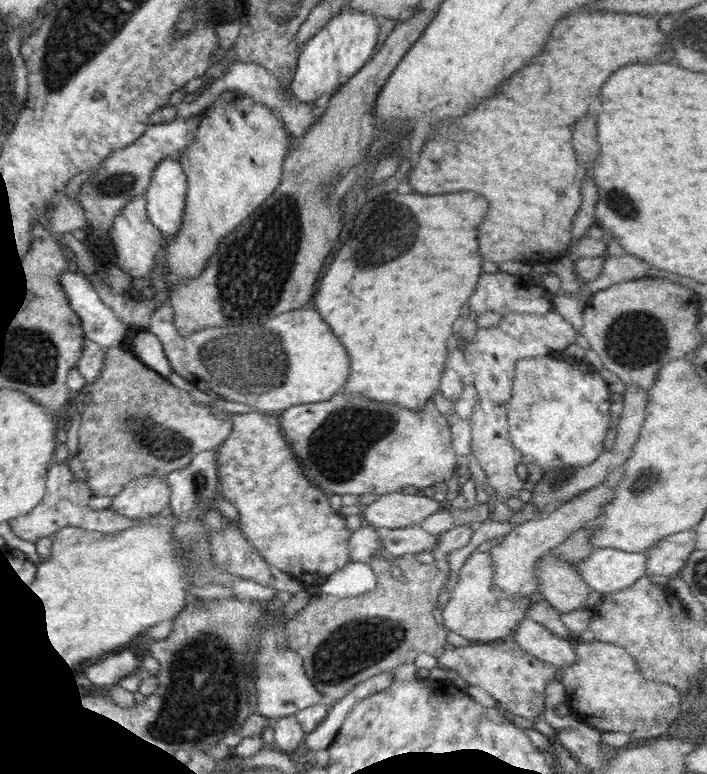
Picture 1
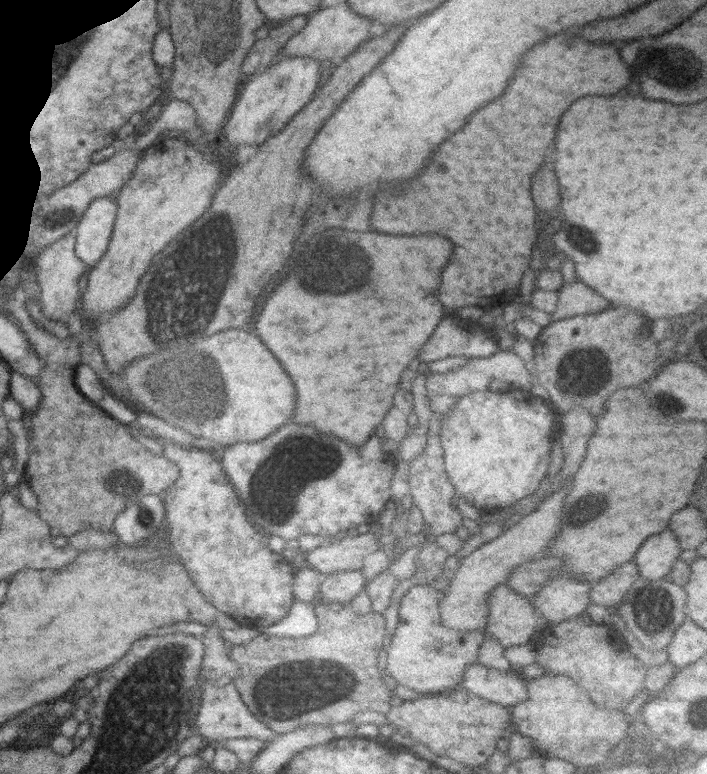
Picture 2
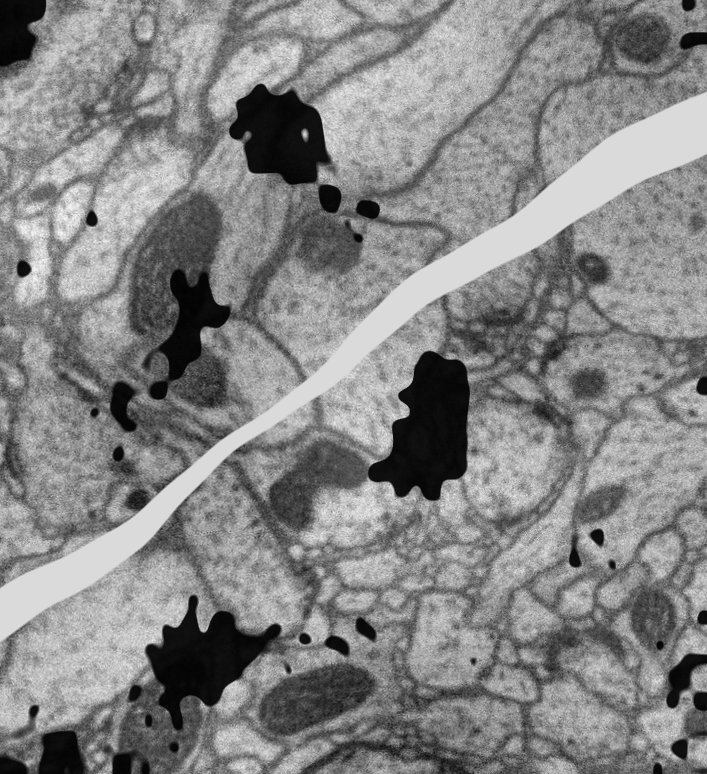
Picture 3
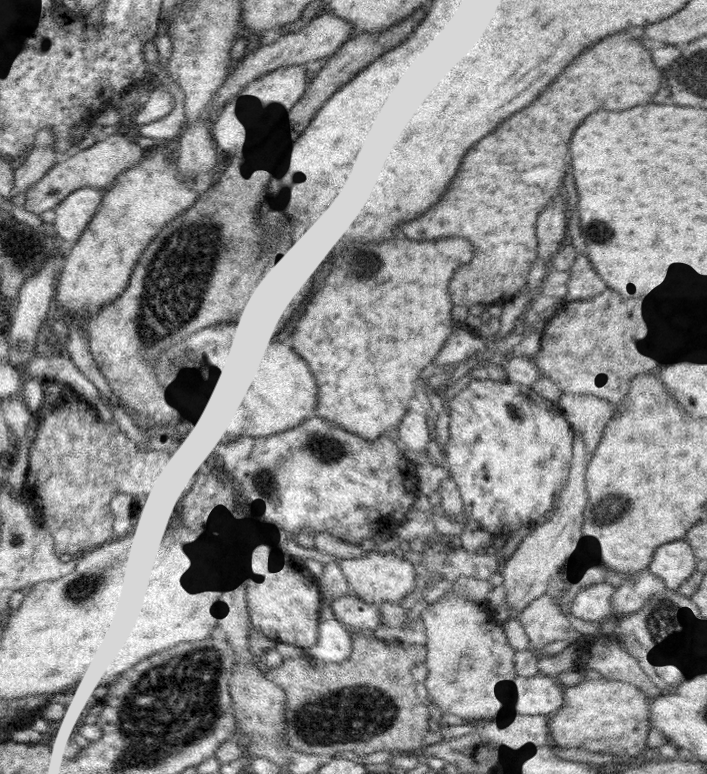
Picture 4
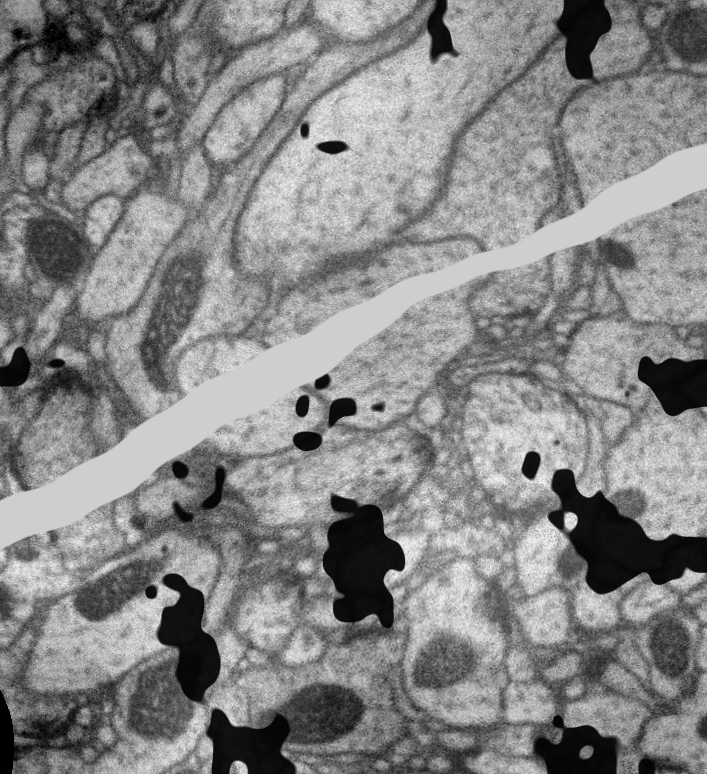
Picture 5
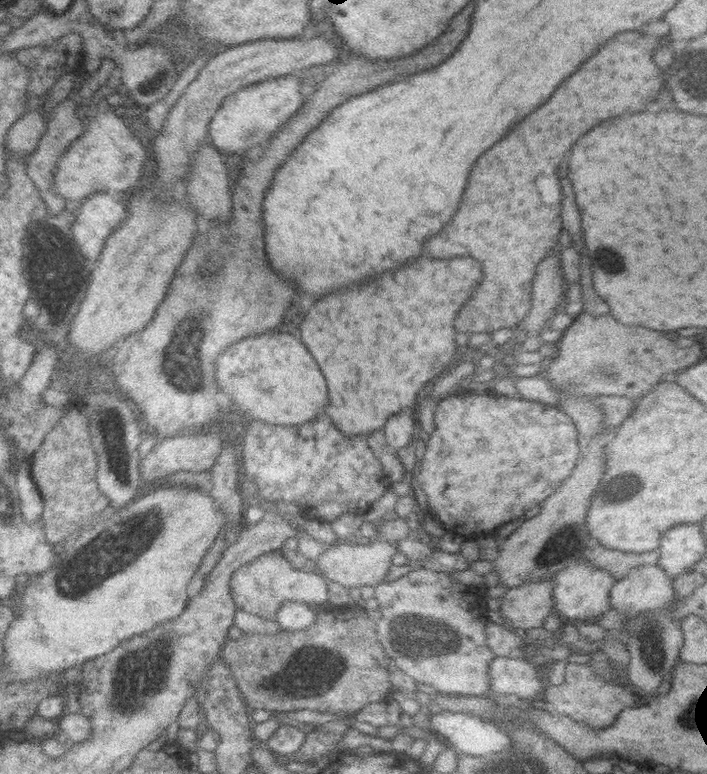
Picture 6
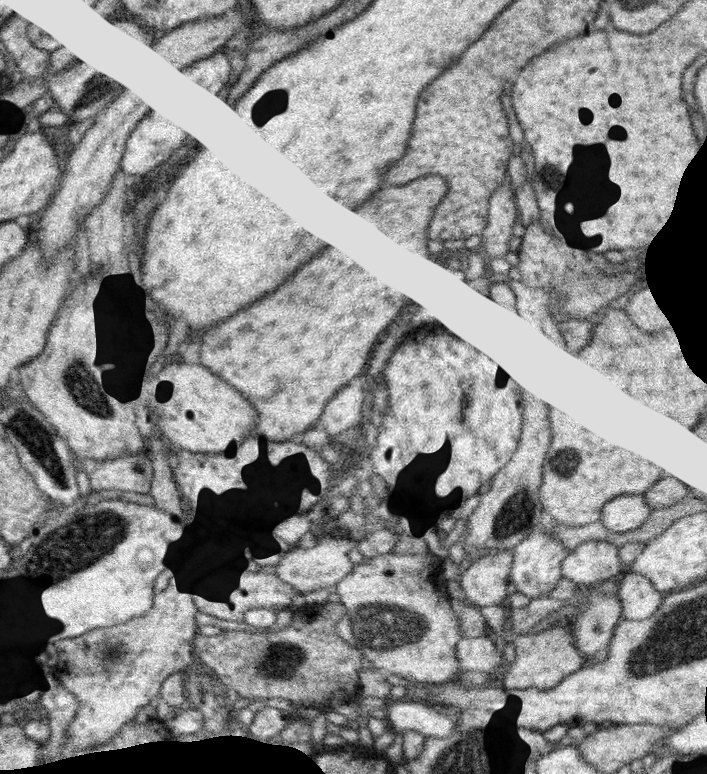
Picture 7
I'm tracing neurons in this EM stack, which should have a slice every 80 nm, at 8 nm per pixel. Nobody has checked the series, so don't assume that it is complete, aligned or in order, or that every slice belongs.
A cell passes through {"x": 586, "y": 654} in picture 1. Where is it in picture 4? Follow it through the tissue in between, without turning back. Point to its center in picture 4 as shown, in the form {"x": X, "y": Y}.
{"x": 612, "y": 717}

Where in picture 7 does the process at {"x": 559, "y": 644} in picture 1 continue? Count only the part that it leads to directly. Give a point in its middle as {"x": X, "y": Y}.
{"x": 482, "y": 655}

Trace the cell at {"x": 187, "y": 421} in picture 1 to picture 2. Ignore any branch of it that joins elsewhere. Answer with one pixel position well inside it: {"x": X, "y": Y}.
{"x": 85, "y": 467}

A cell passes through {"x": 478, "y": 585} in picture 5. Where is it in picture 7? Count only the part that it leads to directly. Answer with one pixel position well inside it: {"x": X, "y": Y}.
{"x": 402, "y": 621}

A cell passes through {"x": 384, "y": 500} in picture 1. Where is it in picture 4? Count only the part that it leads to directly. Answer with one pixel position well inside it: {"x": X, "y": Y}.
{"x": 387, "y": 577}

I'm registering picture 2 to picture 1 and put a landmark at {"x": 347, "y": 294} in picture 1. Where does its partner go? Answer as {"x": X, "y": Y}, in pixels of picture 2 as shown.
{"x": 286, "y": 320}

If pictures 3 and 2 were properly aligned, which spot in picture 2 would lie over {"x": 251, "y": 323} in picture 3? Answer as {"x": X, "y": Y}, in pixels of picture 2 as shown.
{"x": 257, "y": 338}

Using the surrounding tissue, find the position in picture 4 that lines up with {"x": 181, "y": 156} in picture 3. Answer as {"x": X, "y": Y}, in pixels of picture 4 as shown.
{"x": 191, "y": 173}

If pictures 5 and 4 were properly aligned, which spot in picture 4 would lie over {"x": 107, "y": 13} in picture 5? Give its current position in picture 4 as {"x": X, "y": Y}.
{"x": 93, "y": 9}

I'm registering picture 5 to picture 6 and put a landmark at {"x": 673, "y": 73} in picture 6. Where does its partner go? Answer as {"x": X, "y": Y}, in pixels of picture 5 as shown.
{"x": 672, "y": 33}

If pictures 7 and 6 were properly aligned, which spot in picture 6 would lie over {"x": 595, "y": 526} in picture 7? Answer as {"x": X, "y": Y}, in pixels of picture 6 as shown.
{"x": 656, "y": 553}

